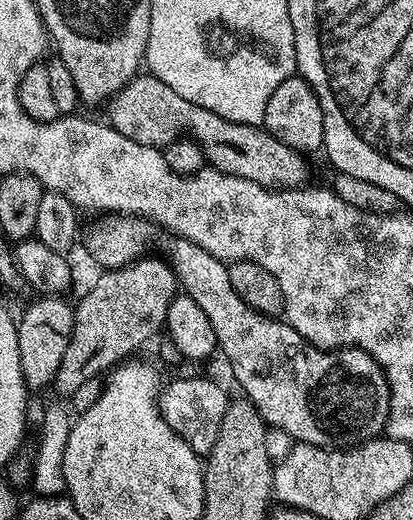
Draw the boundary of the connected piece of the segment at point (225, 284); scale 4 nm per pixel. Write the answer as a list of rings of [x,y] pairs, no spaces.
[[[173,235],[162,245],[161,251],[165,262],[173,268],[180,290],[189,295],[191,301],[195,301],[195,305],[207,313],[207,317],[211,317],[211,329],[215,329],[220,354],[225,354],[238,385],[245,390],[242,391],[244,398],[253,402],[266,425],[283,429],[298,443],[330,449],[356,447],[358,443],[378,438],[384,432],[391,405],[389,382],[381,366],[366,351],[358,347],[325,351],[322,347],[306,343],[288,322],[251,309],[251,305],[247,305],[247,301],[235,293],[228,266],[207,253],[207,249],[195,245],[195,241]]]

